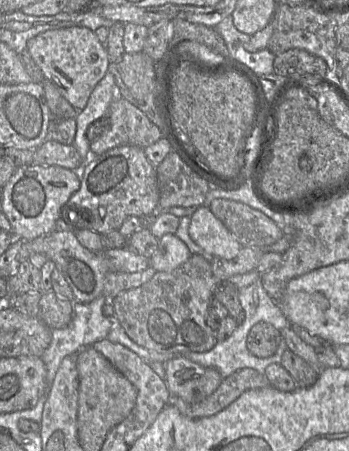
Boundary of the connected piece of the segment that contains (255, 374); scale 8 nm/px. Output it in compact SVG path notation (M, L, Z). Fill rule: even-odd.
M244 368L223 378L215 392L200 402L188 403L179 397L171 397L169 404L174 405L188 418L204 418L219 413L246 391L268 386L270 382L264 373Z

